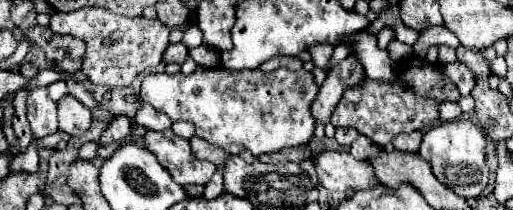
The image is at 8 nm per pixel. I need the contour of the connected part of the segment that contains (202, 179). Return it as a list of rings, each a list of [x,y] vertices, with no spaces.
[[[146,130],[144,148],[156,154],[158,162],[170,172],[174,182],[180,186],[188,184],[204,186],[216,172],[216,166],[212,162],[194,158],[190,142],[186,138],[176,136],[172,130],[162,132]]]

